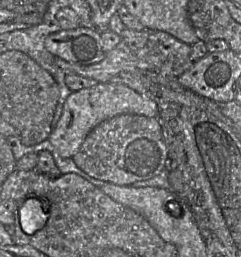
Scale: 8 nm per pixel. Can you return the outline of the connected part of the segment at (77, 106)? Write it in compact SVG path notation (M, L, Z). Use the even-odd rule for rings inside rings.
M100 83L72 92L63 105L62 115L51 131L48 140L63 158L71 158L77 153L87 134L101 122L120 114L158 117L159 108L155 101L139 94L125 84Z

